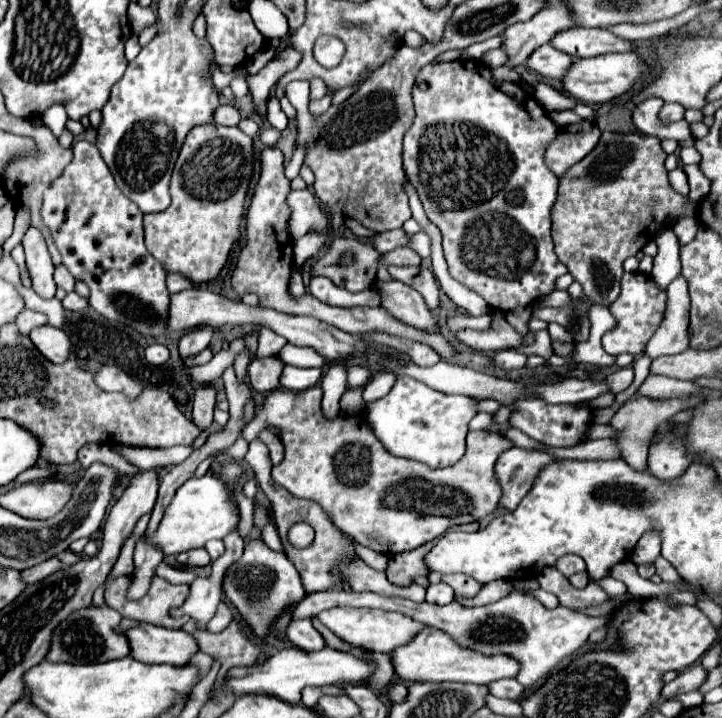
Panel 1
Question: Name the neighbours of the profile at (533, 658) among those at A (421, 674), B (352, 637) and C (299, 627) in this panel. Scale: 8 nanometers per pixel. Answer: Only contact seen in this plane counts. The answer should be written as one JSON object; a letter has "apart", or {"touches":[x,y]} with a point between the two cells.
{"A":{"touches":[476,650]},"B":{"touches":[377,608]},"C":{"touches":[302,618]}}

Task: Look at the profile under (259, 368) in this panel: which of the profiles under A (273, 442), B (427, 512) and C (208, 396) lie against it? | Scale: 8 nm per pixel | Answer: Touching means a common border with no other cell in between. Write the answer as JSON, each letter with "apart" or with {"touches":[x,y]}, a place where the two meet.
{"A":"apart","B":{"touches":[269,391]},"C":"apart"}

